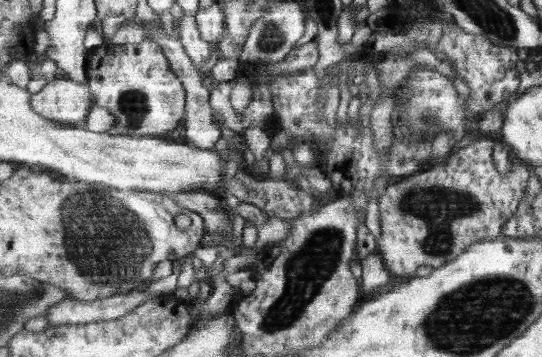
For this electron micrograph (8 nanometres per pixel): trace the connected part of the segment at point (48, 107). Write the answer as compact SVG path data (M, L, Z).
M59 75L51 78L42 91L33 94L31 104L36 110L36 113L39 113L42 117L60 121L60 123L73 124L75 127L84 125L87 115L91 111L91 107L95 105L94 97L90 93L88 84L80 84L79 82Z

